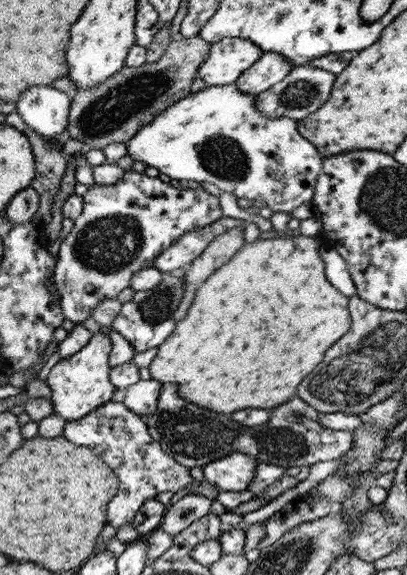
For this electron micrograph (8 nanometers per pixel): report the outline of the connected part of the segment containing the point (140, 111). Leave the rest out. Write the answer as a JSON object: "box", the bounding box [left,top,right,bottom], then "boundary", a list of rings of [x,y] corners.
{"box":[66,34,211,150],"boundary":[[[199,34],[188,39],[173,40],[159,61],[144,63],[136,68],[125,66],[105,82],[89,88],[79,88],[77,94],[70,99],[66,132],[73,139],[87,144],[90,149],[102,150],[110,143],[126,143],[162,111],[191,93],[199,65],[207,61],[211,45]]]}

